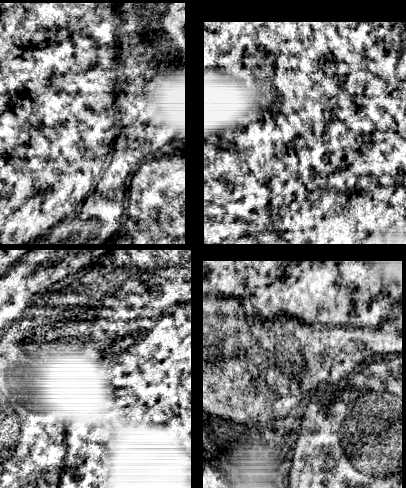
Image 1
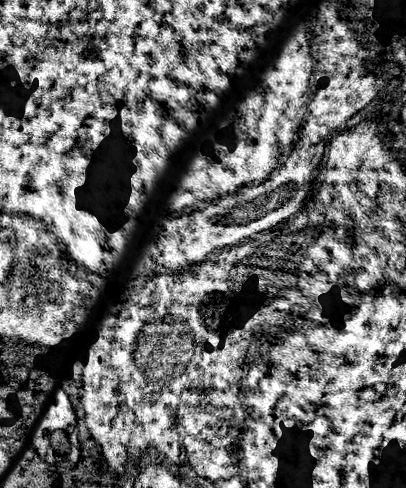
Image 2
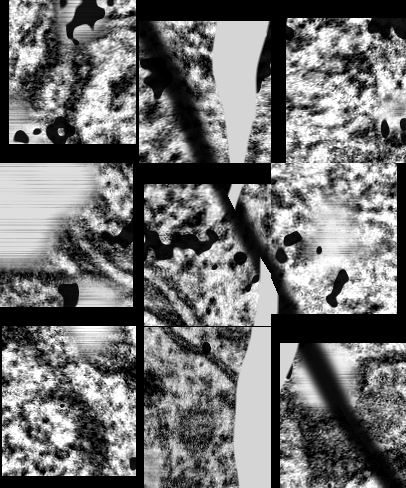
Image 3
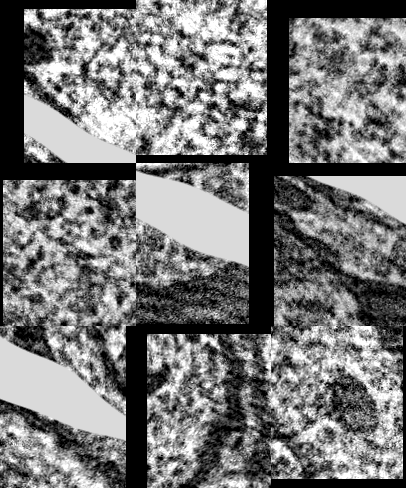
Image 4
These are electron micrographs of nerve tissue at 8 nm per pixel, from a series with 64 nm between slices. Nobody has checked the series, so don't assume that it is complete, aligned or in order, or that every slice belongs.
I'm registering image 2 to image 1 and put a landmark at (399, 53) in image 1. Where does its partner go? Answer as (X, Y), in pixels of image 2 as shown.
(241, 12)

